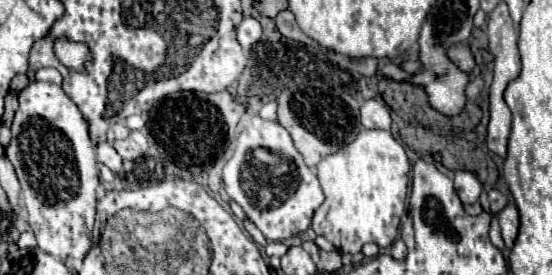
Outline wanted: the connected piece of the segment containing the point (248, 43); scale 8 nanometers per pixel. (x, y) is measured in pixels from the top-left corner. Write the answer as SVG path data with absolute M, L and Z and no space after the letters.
M243 17L243 21L237 27L237 39L245 51L251 51L251 47L261 37L261 23L255 17Z

